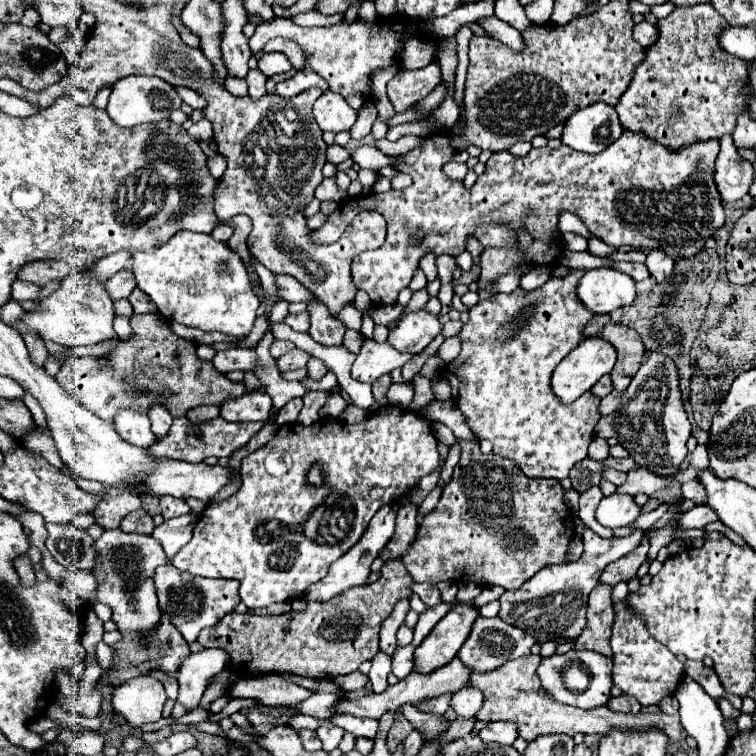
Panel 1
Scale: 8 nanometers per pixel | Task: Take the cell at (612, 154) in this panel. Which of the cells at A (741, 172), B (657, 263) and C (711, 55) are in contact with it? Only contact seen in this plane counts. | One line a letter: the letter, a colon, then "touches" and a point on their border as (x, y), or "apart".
A: touches (715, 172)
B: touches (662, 251)
C: touches (663, 143)

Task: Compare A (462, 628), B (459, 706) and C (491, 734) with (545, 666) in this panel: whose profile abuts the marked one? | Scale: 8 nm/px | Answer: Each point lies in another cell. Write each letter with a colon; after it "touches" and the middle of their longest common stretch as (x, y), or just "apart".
A: apart
B: apart
C: apart

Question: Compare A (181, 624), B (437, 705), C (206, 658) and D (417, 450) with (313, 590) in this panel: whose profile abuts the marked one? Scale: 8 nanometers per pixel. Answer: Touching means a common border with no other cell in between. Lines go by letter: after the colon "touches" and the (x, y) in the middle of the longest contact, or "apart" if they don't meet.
A: apart
B: apart
C: apart
D: touches (350, 547)

